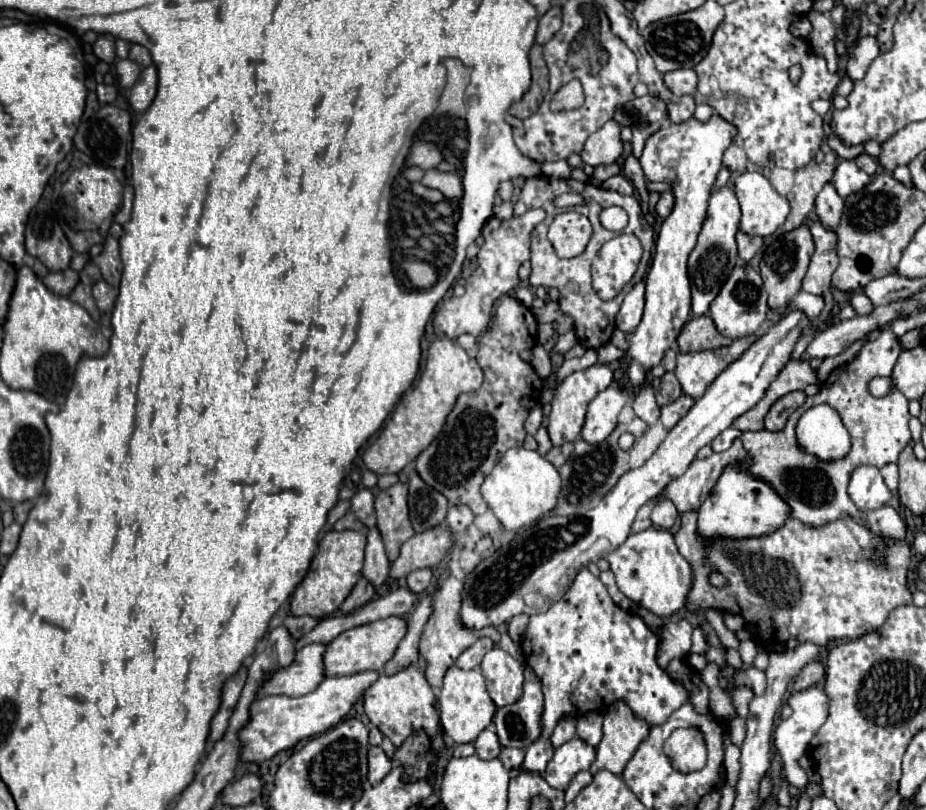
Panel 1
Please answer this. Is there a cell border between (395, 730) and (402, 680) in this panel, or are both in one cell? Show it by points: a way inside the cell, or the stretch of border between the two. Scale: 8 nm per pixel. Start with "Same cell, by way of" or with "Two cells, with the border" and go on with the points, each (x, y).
Same cell, by way of (394, 719)

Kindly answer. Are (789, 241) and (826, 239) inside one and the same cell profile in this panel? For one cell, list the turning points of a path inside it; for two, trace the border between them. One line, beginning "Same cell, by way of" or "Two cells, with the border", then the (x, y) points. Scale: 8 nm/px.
Two cells, with the border (801, 290), (802, 280), (804, 279), (806, 272), (808, 271), (810, 260), (812, 259), (812, 256), (815, 252), (815, 244), (810, 230), (810, 224)

